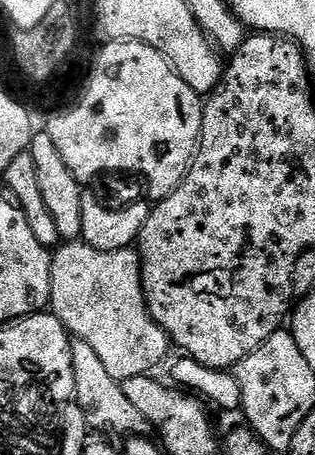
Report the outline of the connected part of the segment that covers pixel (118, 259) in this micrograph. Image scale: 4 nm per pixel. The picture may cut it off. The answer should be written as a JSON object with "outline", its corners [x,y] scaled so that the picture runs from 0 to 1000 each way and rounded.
{"outline":[[[210,530],[168,554],[159,589],[156,681],[235,745],[267,749],[311,778],[356,831],[384,837],[498,818],[527,778],[546,771],[546,756],[527,725],[476,695],[451,633],[451,565],[435,549],[397,543],[378,552],[321,552],[257,530]]]}

